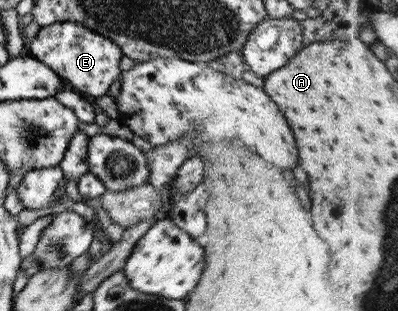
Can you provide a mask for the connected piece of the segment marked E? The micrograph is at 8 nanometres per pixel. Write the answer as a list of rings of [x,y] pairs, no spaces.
[[[54,22],[40,27],[34,38],[25,41],[25,54],[48,66],[60,76],[66,87],[78,90],[79,94],[90,100],[106,95],[108,86],[120,74],[118,62],[123,55],[120,47],[109,38],[94,34],[76,22]]]

